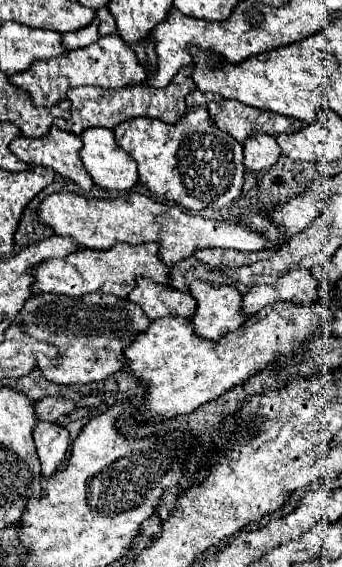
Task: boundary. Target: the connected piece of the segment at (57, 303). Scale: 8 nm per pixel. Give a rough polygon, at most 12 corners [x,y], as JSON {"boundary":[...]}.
{"boundary":[[35,293],[17,319],[59,347],[47,381],[93,383],[123,367],[151,325],[105,293]]}

